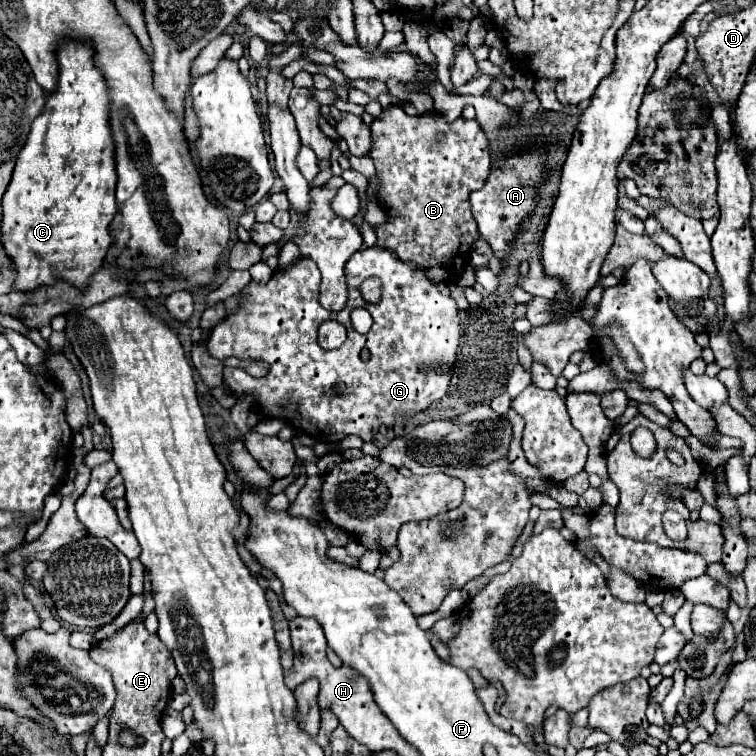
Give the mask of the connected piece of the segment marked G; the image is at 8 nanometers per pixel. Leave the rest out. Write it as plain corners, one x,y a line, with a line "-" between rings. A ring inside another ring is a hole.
360,247
346,263
346,283
350,289
350,301
344,311
332,313
326,311
318,303
318,287
320,287
320,271
312,259
302,257
290,267
284,267
282,271
274,271
272,279
268,283
250,281
248,285
254,285
254,289
246,287
240,291
240,303
234,313
230,313
226,319
222,319
208,337
208,351
212,357
226,363
226,359
236,357
240,361
246,359
264,359
270,363
270,371
266,377
256,379
250,377
240,367
224,367
224,385
236,395
250,393
254,395
256,409
260,409
264,415
282,417
290,425
294,425
298,431
304,431
316,441
334,445
342,441
348,435
358,435
362,441
374,441
380,427
392,429
396,421
410,419
416,413
428,409
434,401
446,395
452,369
456,361
456,351
460,345
460,337
464,335
460,325
460,309
452,297
444,297
438,287
412,263
400,261
394,253
390,253
384,247
-
370,277
380,277
382,281
382,299
380,303
372,305
366,303
360,295
360,283
-
356,307
368,309
368,313
374,319
374,325
368,335
360,335
354,331
350,313
-
324,321
338,321
346,327
348,339
342,347
334,351
326,351
318,345
316,333
318,327
-
362,351
370,353
368,361
362,361

